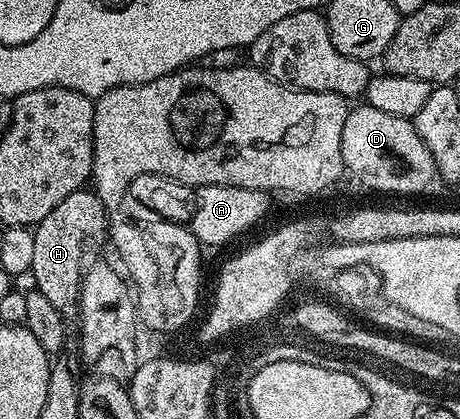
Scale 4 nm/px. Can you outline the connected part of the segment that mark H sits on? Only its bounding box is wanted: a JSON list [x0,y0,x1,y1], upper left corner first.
[30,188,109,316]

